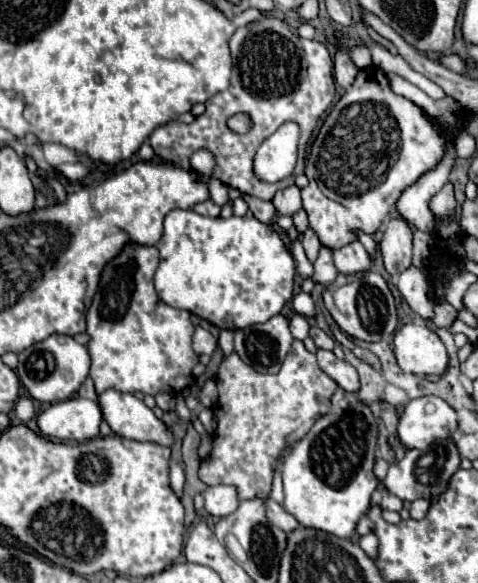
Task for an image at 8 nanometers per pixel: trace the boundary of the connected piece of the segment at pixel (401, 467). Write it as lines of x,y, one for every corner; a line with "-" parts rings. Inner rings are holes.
445,440
445,442
433,442
431,446
423,448
423,450
407,450
405,456
391,464
387,470
387,476
383,480
383,486
397,498
401,500
417,500
417,498
433,498
435,494
443,494
443,490
447,490
447,482
451,480
451,476
455,474
455,470
459,468
459,452
455,442

